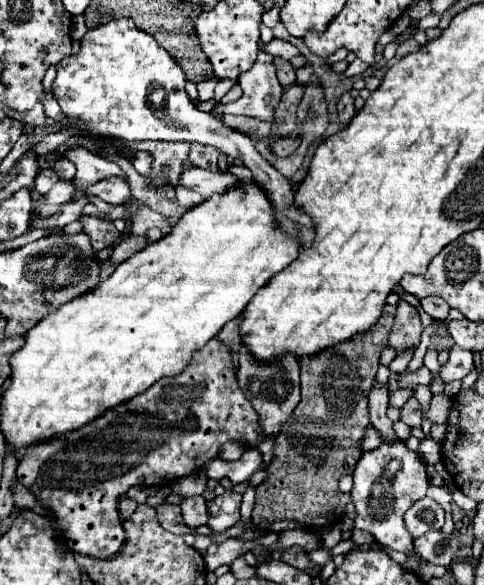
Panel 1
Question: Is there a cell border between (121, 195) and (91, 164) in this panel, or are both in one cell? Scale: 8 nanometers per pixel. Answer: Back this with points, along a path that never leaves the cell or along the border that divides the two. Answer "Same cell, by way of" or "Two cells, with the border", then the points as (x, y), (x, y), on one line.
Two cells, with the border (85, 191), (88, 187), (113, 176), (127, 180)

